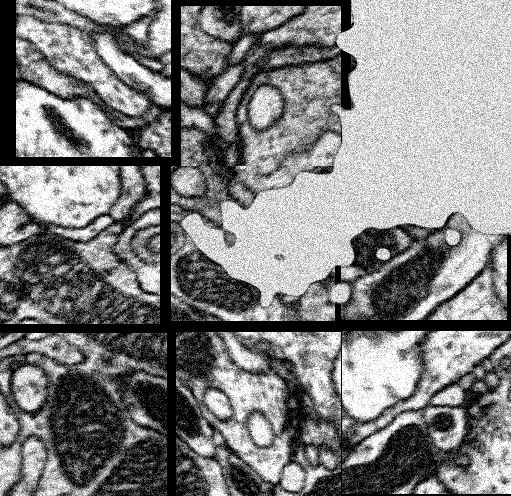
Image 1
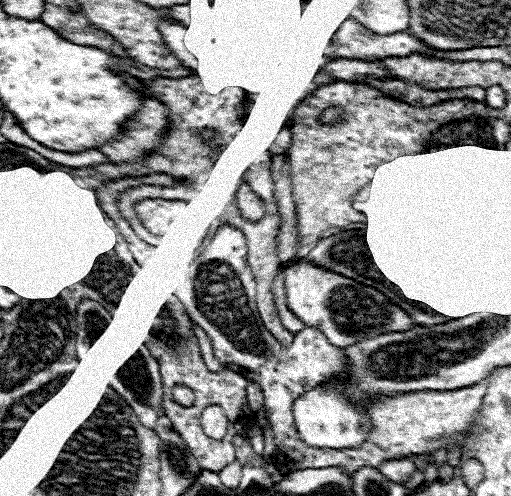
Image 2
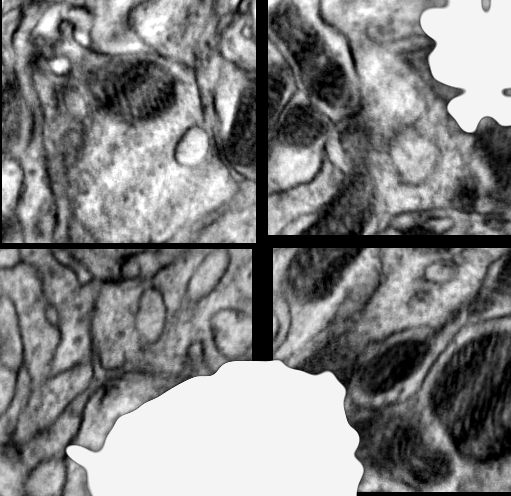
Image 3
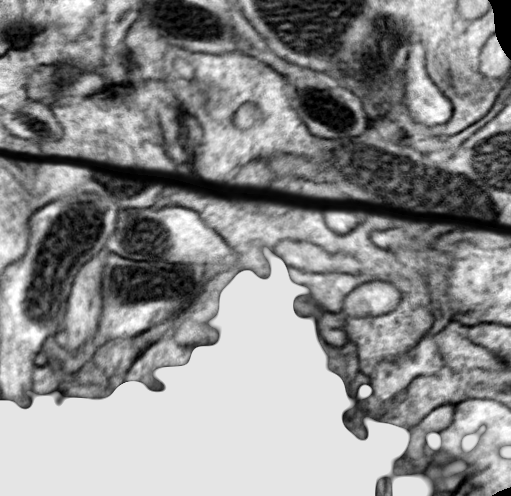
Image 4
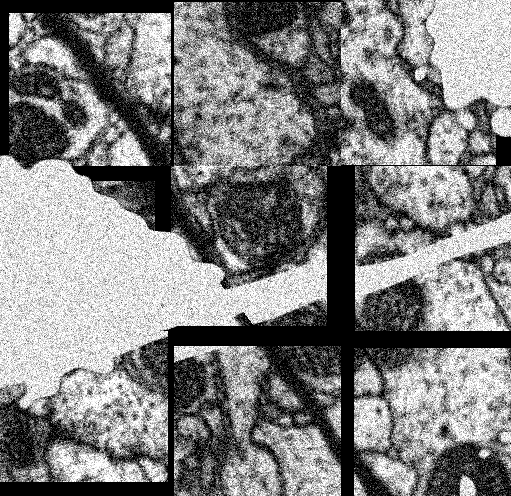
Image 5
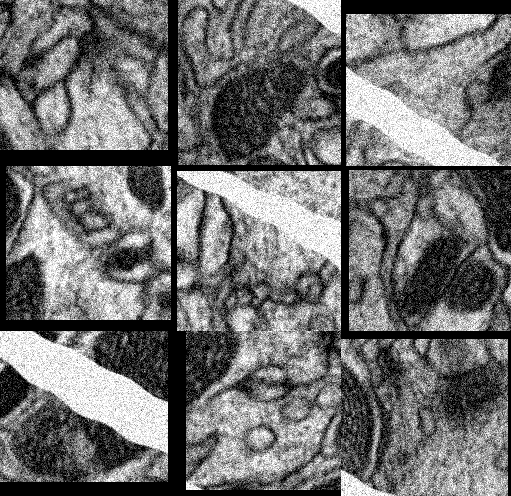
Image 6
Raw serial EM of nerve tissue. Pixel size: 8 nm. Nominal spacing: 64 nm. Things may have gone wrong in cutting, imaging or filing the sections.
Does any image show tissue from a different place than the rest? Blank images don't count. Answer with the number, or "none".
5

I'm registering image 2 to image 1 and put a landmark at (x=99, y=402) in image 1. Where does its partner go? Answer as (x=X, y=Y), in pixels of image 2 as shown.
(x=61, y=322)

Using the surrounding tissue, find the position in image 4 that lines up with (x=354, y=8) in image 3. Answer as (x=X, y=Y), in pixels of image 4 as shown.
(x=2, y=224)

